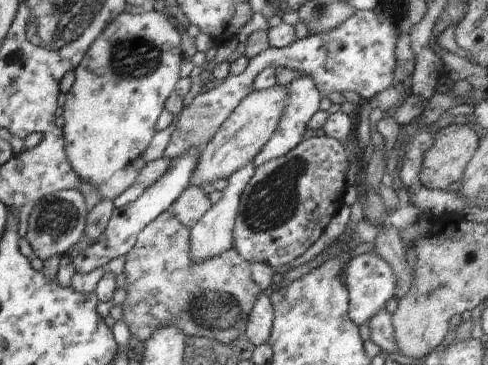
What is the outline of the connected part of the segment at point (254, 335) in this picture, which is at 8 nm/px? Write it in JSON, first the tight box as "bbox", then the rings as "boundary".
{"bbox":[245,293,273,346],"boundary":[[[260,293],[249,315],[245,336],[253,346],[267,343],[273,328],[273,305],[270,298]]]}

